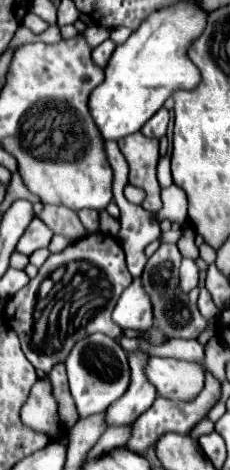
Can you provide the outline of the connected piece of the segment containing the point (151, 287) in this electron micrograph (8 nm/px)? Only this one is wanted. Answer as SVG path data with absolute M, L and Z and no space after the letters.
M160 243L156 253L148 259L146 269L142 273L144 289L148 291L154 307L154 323L168 335L168 337L182 337L182 339L196 339L200 333L210 329L214 323L204 319L194 303L188 301L188 295L180 291L178 285L178 267L182 255L174 243Z

